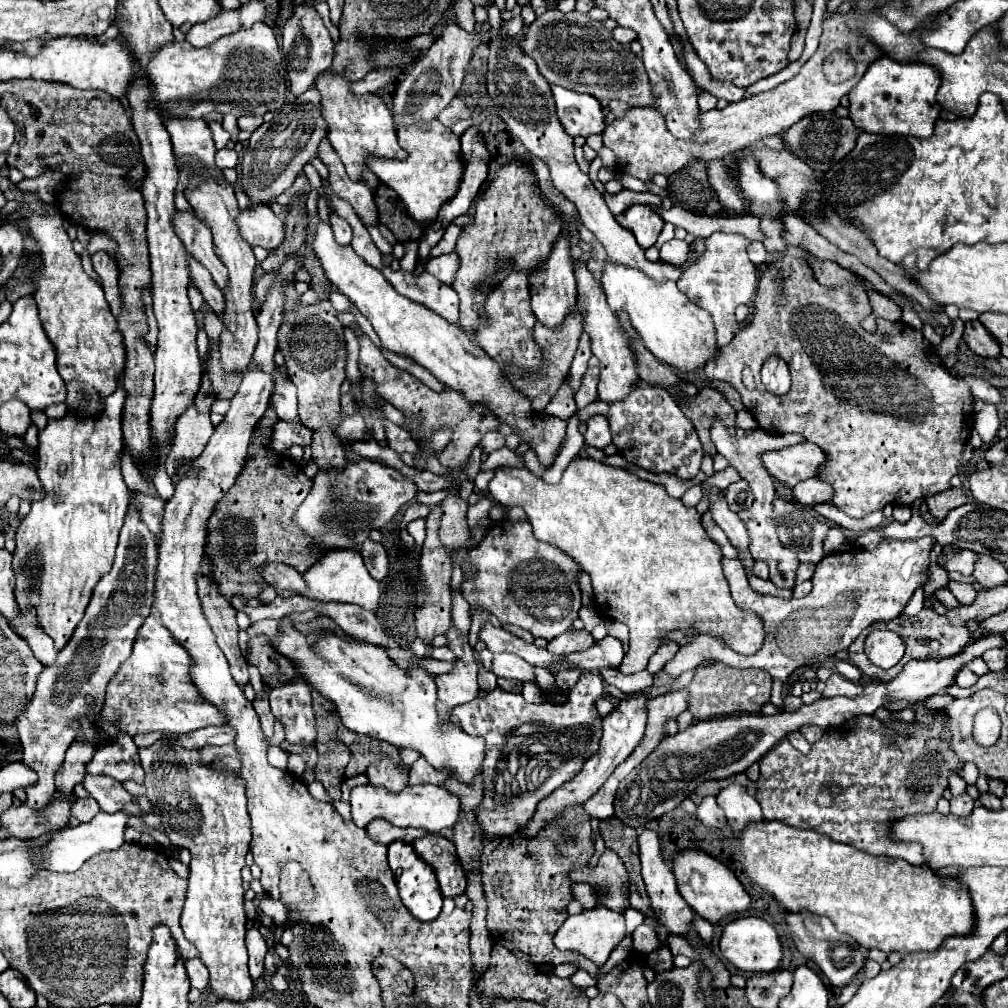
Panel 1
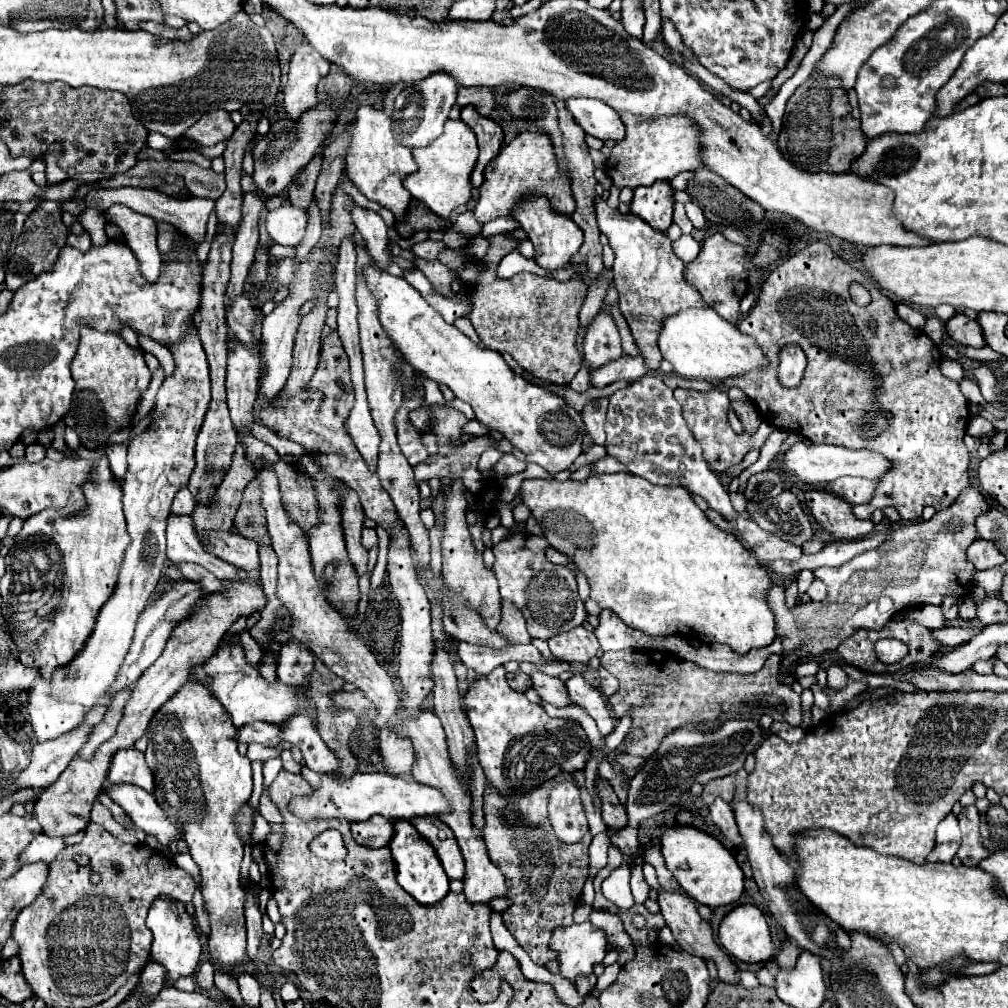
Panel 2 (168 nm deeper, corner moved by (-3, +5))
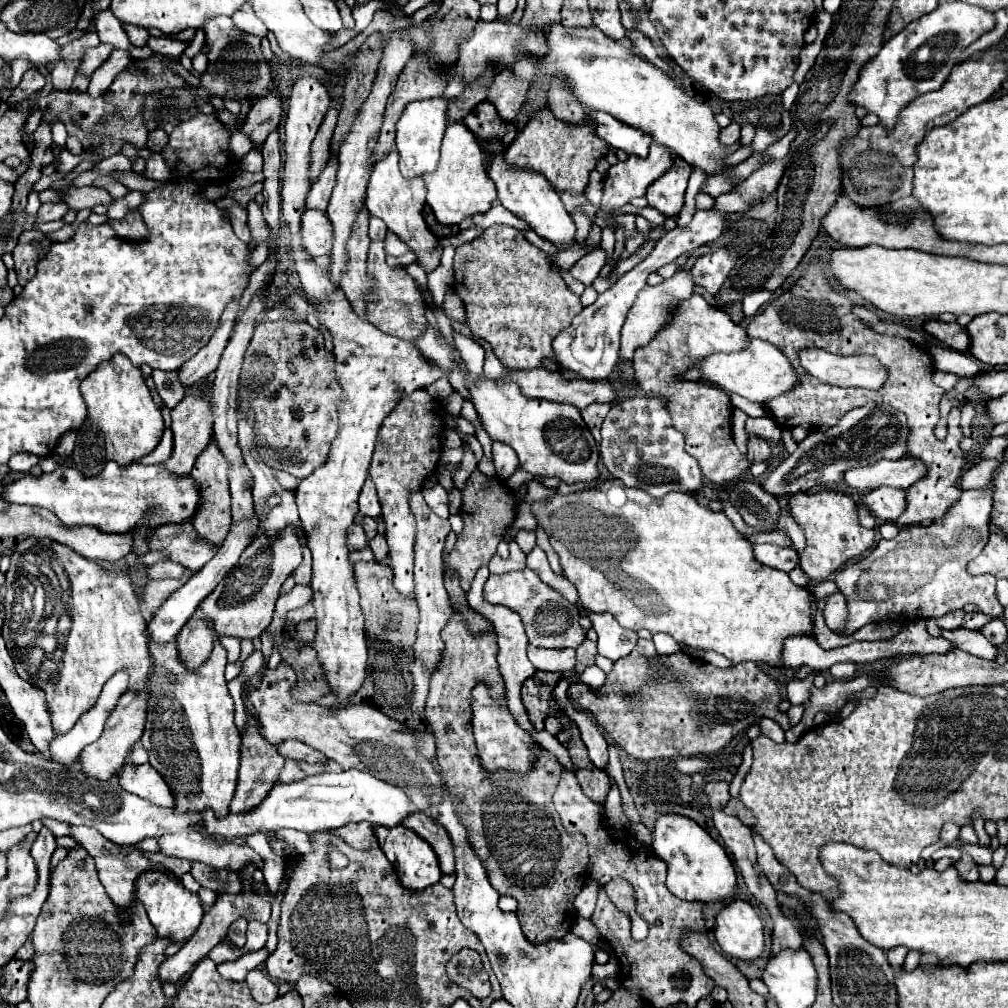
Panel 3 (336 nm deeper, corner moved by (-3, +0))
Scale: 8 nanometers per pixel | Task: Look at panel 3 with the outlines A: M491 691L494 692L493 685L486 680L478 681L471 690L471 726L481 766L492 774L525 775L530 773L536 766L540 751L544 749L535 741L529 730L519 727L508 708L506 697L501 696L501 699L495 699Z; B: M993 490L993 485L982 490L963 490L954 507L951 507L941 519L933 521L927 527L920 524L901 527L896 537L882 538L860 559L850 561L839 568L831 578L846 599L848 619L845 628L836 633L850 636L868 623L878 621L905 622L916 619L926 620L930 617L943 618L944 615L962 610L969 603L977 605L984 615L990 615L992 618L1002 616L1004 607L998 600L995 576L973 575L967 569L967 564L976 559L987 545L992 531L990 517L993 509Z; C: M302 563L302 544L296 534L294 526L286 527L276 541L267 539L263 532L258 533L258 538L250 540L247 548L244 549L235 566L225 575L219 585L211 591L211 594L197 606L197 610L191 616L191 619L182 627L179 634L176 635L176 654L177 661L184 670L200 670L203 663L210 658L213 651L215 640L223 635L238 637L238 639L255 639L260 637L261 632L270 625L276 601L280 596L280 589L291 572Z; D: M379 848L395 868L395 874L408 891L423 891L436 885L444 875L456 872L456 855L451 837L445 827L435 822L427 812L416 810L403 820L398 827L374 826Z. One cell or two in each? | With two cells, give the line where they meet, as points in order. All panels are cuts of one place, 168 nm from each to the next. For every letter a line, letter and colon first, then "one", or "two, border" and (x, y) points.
A: one
B: one
C: one
D: two, border (402, 825), (416, 832), (428, 844), (436, 855), (438, 866), (444, 874)

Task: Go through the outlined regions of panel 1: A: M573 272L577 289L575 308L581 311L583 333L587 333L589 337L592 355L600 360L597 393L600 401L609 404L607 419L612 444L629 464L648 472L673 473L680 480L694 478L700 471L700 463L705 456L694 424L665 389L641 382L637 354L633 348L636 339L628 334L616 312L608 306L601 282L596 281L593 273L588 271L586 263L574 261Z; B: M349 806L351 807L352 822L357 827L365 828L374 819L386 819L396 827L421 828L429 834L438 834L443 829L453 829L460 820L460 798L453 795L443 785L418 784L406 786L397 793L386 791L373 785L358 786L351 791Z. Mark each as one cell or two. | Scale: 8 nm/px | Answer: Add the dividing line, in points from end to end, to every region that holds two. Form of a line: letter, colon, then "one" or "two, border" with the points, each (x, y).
A: two, border (642, 383), (625, 398), (609, 405)
B: one

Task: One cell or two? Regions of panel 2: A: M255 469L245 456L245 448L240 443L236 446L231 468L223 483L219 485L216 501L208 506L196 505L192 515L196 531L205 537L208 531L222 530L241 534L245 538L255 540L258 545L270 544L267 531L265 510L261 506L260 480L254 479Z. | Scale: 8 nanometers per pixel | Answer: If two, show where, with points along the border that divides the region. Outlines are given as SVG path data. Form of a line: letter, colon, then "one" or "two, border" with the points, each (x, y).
A: two, border (254, 479), (244, 488), (241, 494), (241, 499), (233, 518), (233, 529)

